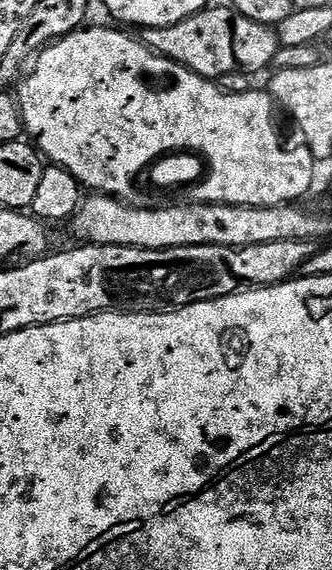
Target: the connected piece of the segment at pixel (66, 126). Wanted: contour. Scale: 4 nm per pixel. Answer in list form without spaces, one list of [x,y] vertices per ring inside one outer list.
[[[89,27],[78,28],[77,31],[45,46],[33,60],[32,66],[34,65],[34,68],[31,71],[29,68],[28,74],[16,87],[16,102],[18,111],[22,114],[25,134],[31,135],[29,138],[32,140],[33,146],[37,147],[51,164],[68,169],[68,173],[77,177],[83,188],[89,189],[91,192],[120,197],[126,192],[126,178],[135,175],[138,172],[138,167],[142,167],[142,163],[146,163],[146,159],[150,159],[150,155],[162,151],[162,147],[175,147],[175,145],[186,143],[190,151],[194,147],[202,147],[202,156],[207,155],[210,158],[210,163],[214,163],[214,175],[210,175],[210,183],[206,183],[206,187],[202,187],[199,203],[227,203],[237,207],[278,207],[282,203],[301,200],[301,195],[309,193],[310,186],[314,183],[314,166],[316,166],[314,154],[305,145],[294,147],[291,151],[285,151],[282,148],[282,139],[278,136],[277,129],[274,128],[276,104],[265,90],[262,92],[258,89],[251,89],[248,93],[228,93],[223,91],[217,82],[197,75],[195,71],[190,71],[182,63],[176,63],[173,59],[163,57],[161,52],[146,46],[145,42],[139,38],[136,40],[130,37],[128,35],[130,33],[125,30],[116,27],[111,27],[112,29]]]

